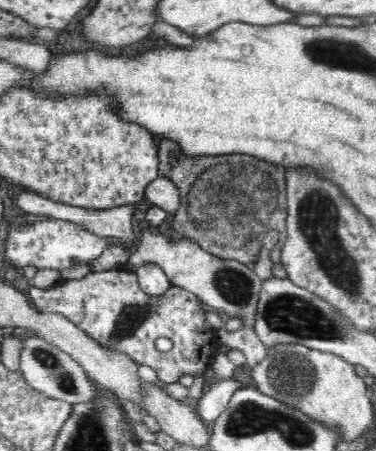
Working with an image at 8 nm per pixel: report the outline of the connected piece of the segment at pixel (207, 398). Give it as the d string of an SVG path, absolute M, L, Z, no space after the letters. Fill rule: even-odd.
M234 379L214 380L214 384L203 393L198 402L192 404L202 421L214 422L228 409L232 395L243 389L242 383Z

